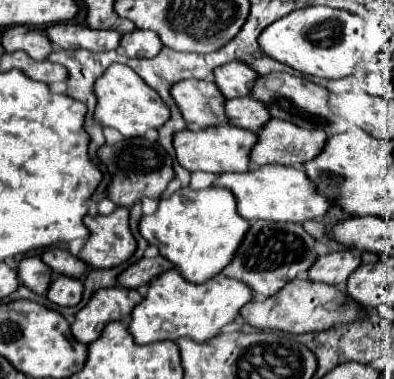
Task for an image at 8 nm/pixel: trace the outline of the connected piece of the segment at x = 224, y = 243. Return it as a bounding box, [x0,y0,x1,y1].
[139,188,249,284]

